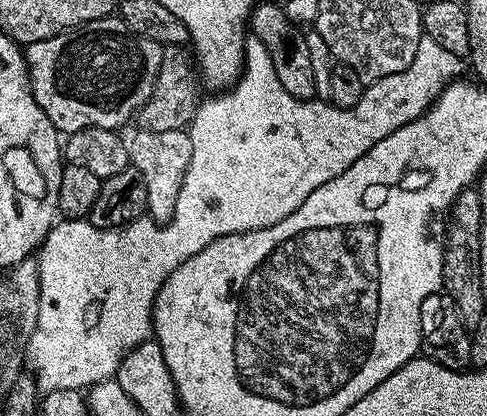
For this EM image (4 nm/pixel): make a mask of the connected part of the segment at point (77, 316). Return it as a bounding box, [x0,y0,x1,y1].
[24,34,466,393]

